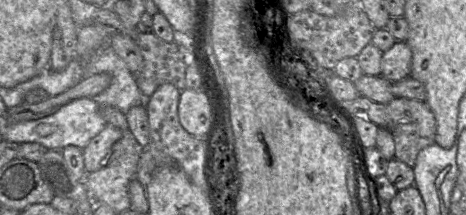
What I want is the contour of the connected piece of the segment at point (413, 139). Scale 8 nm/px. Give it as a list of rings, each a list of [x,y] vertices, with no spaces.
[[[394,98],[386,105],[388,129],[395,142],[395,158],[414,167],[419,152],[435,143],[436,120],[426,102],[407,98]]]

